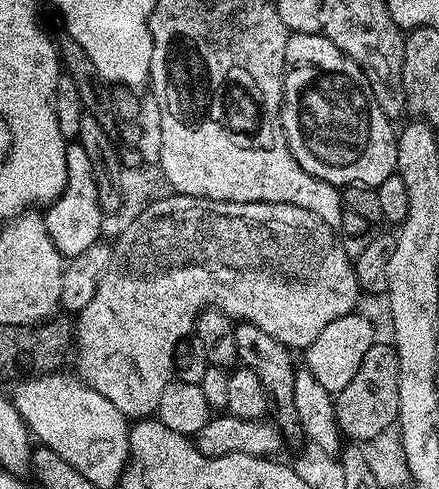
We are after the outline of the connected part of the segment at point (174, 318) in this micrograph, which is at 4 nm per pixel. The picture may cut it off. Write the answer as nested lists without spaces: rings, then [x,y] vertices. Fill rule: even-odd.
[[[173,193],[168,196],[161,195],[156,200],[152,200],[139,217],[127,227],[125,233],[120,235],[115,245],[115,260],[109,272],[103,275],[91,303],[87,303],[87,307],[83,307],[75,317],[75,358],[77,357],[78,369],[76,372],[86,385],[99,391],[103,399],[111,399],[111,403],[115,403],[115,407],[119,407],[119,411],[127,419],[145,419],[156,414],[159,398],[163,396],[163,387],[167,387],[167,383],[175,377],[173,356],[177,354],[177,346],[186,340],[185,336],[188,333],[190,336],[194,332],[197,314],[202,309],[216,306],[228,317],[255,323],[255,327],[260,327],[263,331],[267,331],[267,335],[279,339],[279,343],[286,345],[290,351],[303,351],[311,343],[315,343],[319,331],[323,331],[327,323],[354,312],[358,308],[359,286],[354,262],[345,254],[344,247],[337,242],[338,234],[335,230],[315,215],[311,215],[311,211],[303,207],[295,207],[291,203],[216,201],[182,193]]]

